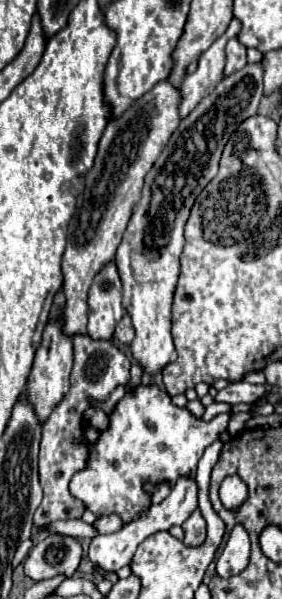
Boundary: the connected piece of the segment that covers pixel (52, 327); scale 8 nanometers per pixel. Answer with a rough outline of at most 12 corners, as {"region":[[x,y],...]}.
{"region":[[65,293],[55,295],[27,381],[45,421],[69,389],[73,337],[65,333]]}

